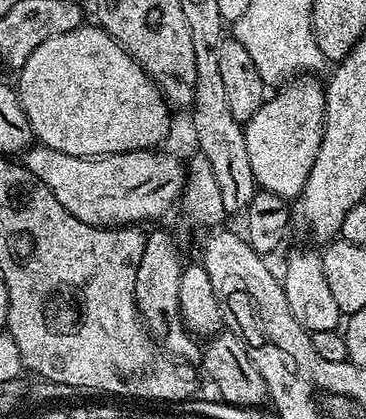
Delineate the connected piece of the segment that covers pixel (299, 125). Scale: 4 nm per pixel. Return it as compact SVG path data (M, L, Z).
M296 77L281 88L279 95L271 94L267 102L262 104L260 113L245 124L246 144L252 161L252 173L255 184L263 191L271 191L288 201L301 196L304 185L308 181L308 173L312 173L312 165L316 161L316 153L320 153L322 126L326 120L326 92L323 84L317 83L314 77Z

